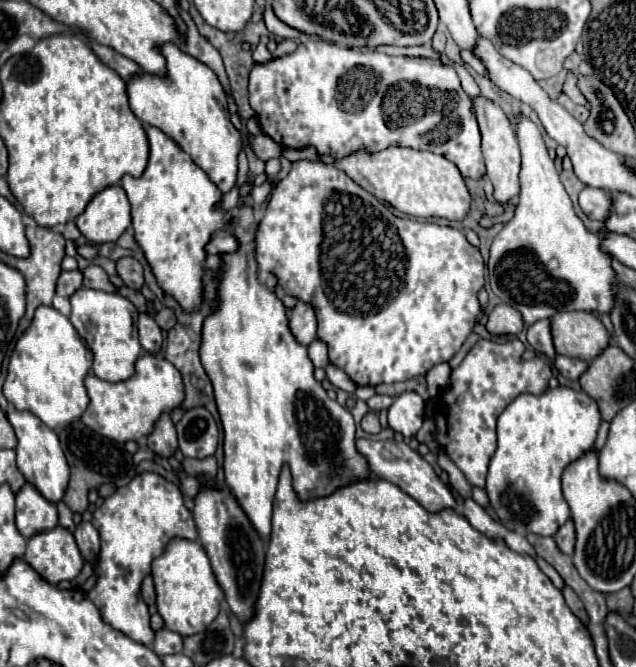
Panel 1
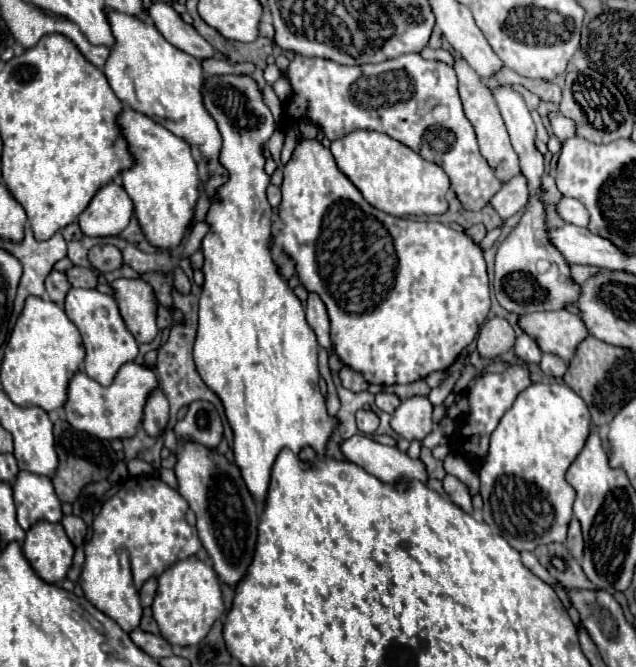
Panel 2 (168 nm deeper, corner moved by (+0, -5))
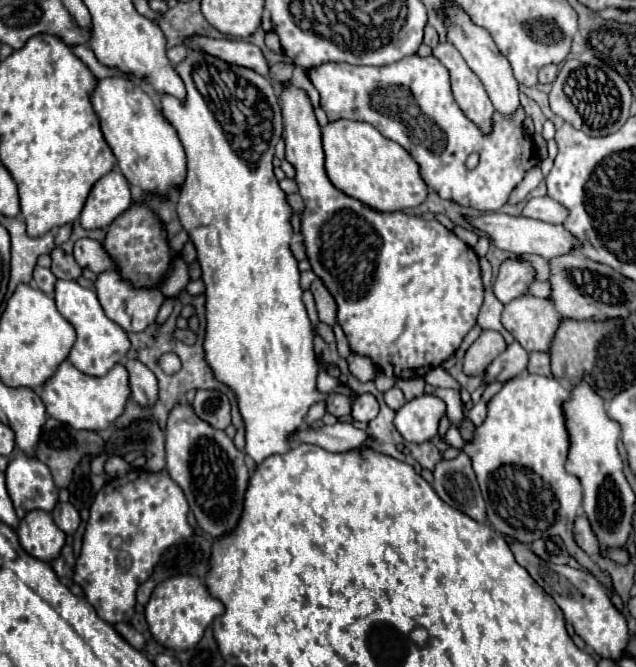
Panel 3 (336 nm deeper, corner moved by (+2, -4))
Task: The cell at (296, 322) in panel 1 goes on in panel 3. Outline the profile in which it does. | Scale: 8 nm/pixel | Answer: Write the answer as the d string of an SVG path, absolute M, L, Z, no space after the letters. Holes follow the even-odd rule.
M314 279L310 291L314 293L314 299L316 299L316 307L318 307L318 317L320 321L328 323L330 327L336 325L336 301L334 297L330 295L330 291L324 287L322 279Z

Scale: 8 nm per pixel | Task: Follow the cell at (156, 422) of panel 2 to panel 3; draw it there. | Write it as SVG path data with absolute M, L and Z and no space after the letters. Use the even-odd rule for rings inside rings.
M128 359L124 363L124 367L128 369L130 375L130 397L140 403L140 405L152 405L154 403L154 387L158 387L158 383L154 383L154 373L140 363L138 359Z

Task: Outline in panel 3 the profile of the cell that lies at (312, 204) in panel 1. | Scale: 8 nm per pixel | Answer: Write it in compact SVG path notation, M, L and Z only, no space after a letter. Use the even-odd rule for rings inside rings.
M292 83L284 85L280 91L280 107L284 115L286 159L296 167L296 183L306 203L302 235L308 259L312 271L324 281L338 303L338 323L350 341L352 353L370 357L388 377L424 377L428 369L444 363L476 325L484 295L476 253L438 221L410 217L402 211L382 213L338 191L324 171L320 125L306 91Z

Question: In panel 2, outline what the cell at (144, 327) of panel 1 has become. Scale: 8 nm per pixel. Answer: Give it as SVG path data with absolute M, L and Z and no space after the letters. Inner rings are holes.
M116 280L112 284L120 314L138 344L150 344L156 334L156 296L144 280Z

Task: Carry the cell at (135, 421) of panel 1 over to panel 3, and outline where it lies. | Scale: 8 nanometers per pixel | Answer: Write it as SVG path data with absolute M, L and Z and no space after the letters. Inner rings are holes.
M62 361L56 373L40 389L40 399L50 417L74 429L88 429L88 431L106 429L118 415L122 415L128 397L130 387L126 383L126 367L122 365L114 365L102 377L90 377L78 371L70 361Z

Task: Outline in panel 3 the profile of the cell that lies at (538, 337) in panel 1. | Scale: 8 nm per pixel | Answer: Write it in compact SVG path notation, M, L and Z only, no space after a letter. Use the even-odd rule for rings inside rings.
M512 343L506 347L504 353L500 353L486 369L484 375L484 383L492 383L492 381L508 381L514 379L516 375L520 375L526 369L528 363L528 353L522 349L520 343Z

